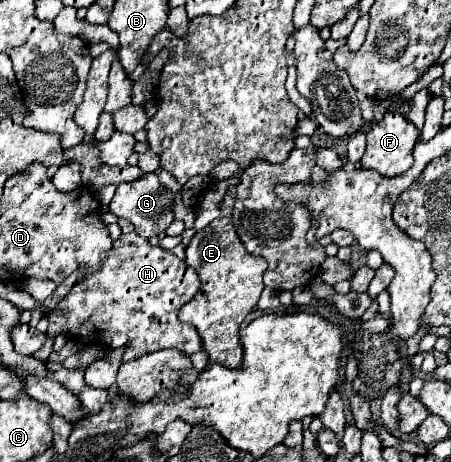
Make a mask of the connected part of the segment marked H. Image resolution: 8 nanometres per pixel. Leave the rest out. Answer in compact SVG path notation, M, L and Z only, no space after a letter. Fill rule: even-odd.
M135 232L121 234L107 254L99 272L77 282L67 298L47 314L47 338L73 336L87 346L123 348L123 362L175 348L185 356L201 350L199 334L193 326L179 322L179 308L201 288L199 276L181 258L161 246L151 246Z

